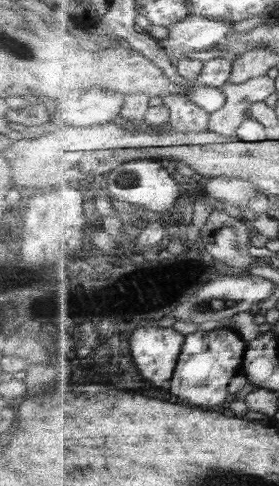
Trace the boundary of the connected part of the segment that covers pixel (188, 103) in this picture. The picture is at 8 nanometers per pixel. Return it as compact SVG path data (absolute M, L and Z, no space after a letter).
M171 93L171 95L164 96L162 104L171 109L168 127L181 133L208 130L209 117L212 117L212 114L203 110L201 106L197 106L189 98L179 93Z

